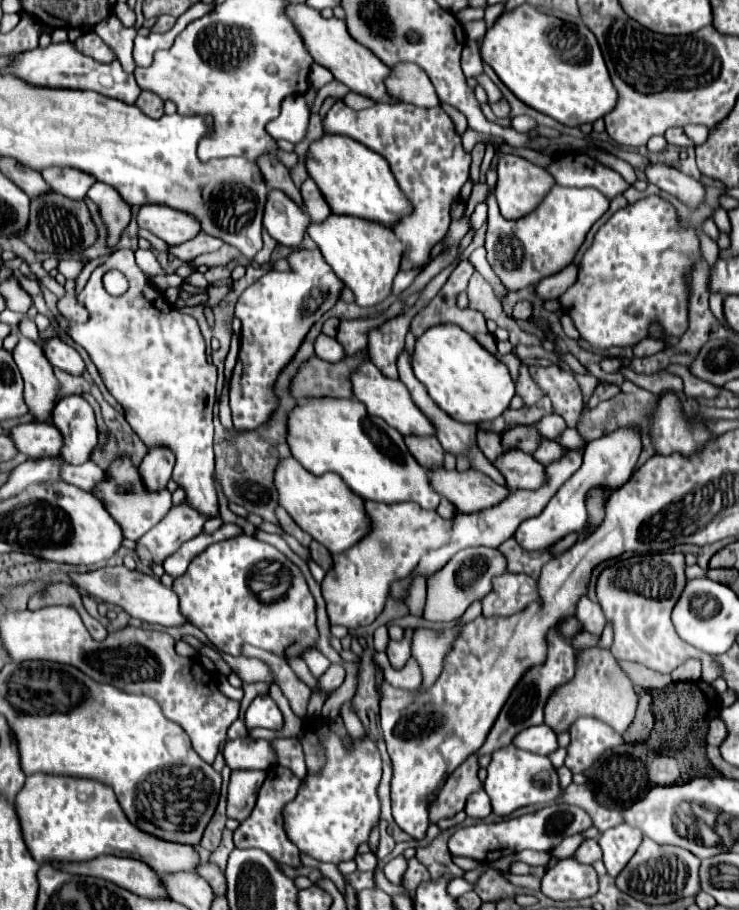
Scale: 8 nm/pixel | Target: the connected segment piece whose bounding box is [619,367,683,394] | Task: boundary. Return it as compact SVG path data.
M622 367L619 371L637 386L654 394L660 394L668 389L683 389L681 379L667 371L655 375L637 374L627 367Z

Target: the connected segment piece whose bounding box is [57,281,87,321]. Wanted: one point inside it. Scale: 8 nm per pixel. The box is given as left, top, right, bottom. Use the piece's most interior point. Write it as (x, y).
(69, 308)

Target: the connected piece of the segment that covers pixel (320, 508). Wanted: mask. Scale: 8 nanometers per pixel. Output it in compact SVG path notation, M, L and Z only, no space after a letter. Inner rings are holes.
M291 457L289 461L279 463L279 469L275 471L275 485L279 489L281 507L287 509L287 513L305 533L325 545L331 553L343 553L351 549L373 529L371 517L365 511L365 501L355 497L355 493L343 485L343 479L337 473L325 473L317 477Z

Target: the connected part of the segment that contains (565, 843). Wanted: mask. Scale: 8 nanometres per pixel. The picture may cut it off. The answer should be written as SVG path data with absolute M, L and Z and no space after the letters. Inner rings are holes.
M592 826L583 833L573 835L572 837L565 837L565 839L563 839L563 841L555 848L555 853L553 853L553 855L561 855L561 858L567 858L572 856L579 847L579 845L581 845L581 843L585 839L587 839L587 837L589 837L589 833L591 833L591 831L599 835L599 837L597 837L598 840L601 836L601 833L597 828Z

